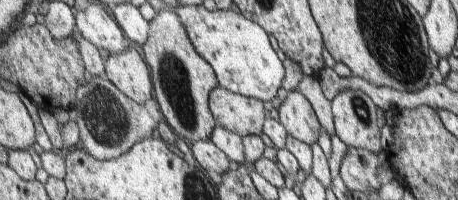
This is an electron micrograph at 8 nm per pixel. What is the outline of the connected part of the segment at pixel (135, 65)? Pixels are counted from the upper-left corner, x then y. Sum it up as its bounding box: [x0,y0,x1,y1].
[106,49,155,105]

